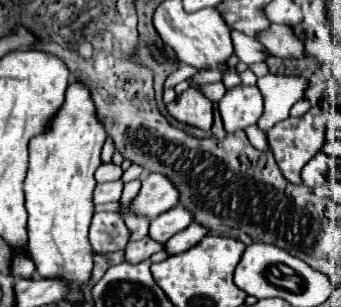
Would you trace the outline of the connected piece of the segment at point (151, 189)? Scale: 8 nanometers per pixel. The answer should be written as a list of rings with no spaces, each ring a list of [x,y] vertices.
[[[146,174],[142,178],[140,192],[128,206],[120,204],[118,212],[122,218],[134,212],[134,216],[146,216],[152,220],[158,214],[170,210],[176,202],[178,202],[178,190],[170,184],[170,180],[166,180],[166,176]]]

